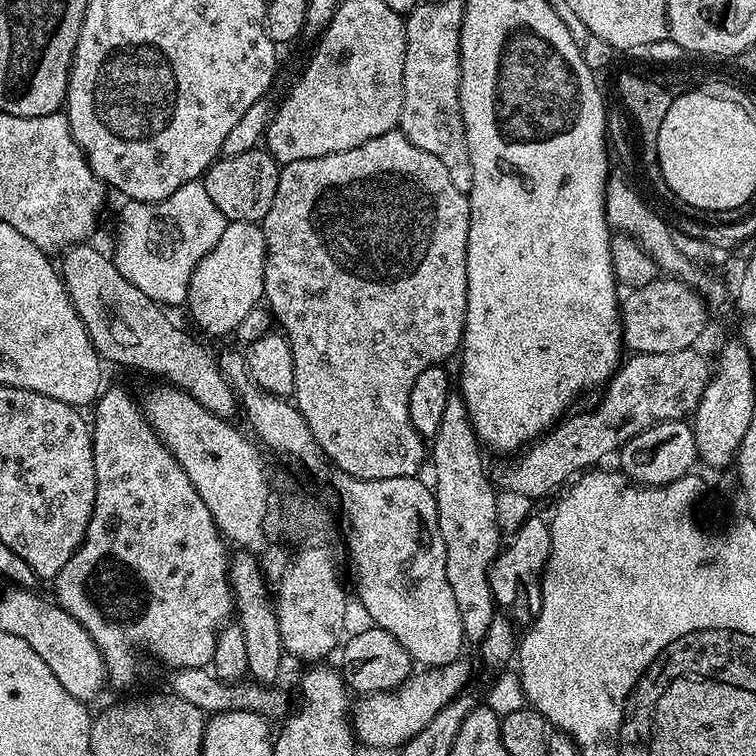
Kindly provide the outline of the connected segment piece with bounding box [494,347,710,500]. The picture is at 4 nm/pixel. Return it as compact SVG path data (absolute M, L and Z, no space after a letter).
M691 347L666 354L641 352L629 355L612 373L612 379L607 381L606 387L603 389L605 392L601 394L600 401L593 408L588 408L585 412L573 411L571 414L565 415L555 427L527 445L513 459L517 459L513 464L498 465L496 480L494 476L495 487L501 493L503 493L502 491L513 492L516 496L529 496L530 499L536 500L539 496L546 495L551 488L559 489L561 486L567 485L577 474L599 465L596 463L606 459L611 452L612 455L619 453L623 444L630 442L630 438L634 438L642 430L667 420L682 420L691 417L706 390L710 375L710 360L696 351L695 347Z

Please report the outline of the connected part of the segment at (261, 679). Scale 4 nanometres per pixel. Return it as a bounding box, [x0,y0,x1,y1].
[228,551,286,686]

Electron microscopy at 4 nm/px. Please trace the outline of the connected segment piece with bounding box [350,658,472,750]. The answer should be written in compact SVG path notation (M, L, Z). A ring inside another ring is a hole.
M461 658L441 668L417 671L399 684L393 692L370 692L351 705L350 723L355 739L368 748L399 749L414 734L418 734L453 698L461 695L472 676L472 668ZM420 672L420 673L419 673Z

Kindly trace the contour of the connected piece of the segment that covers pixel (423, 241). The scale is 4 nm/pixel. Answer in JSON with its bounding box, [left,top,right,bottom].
[262,130,470,480]

